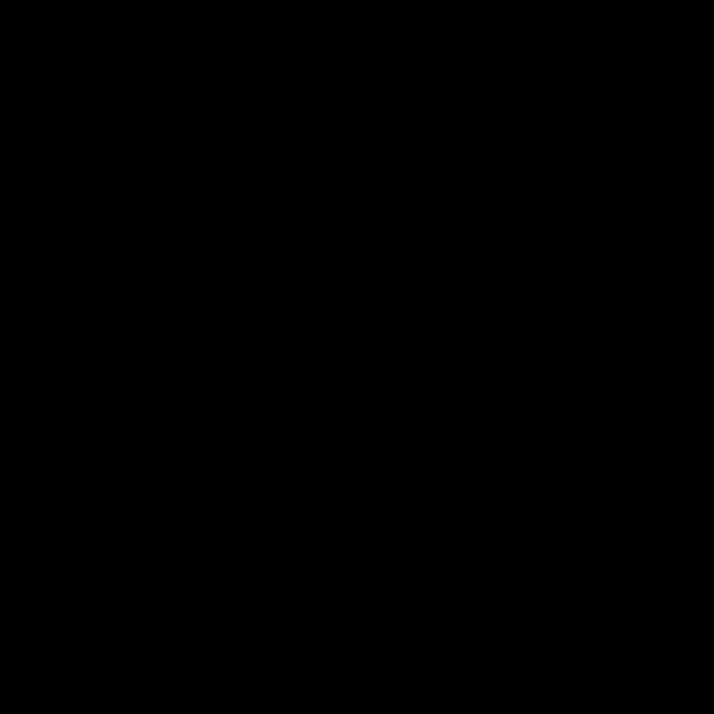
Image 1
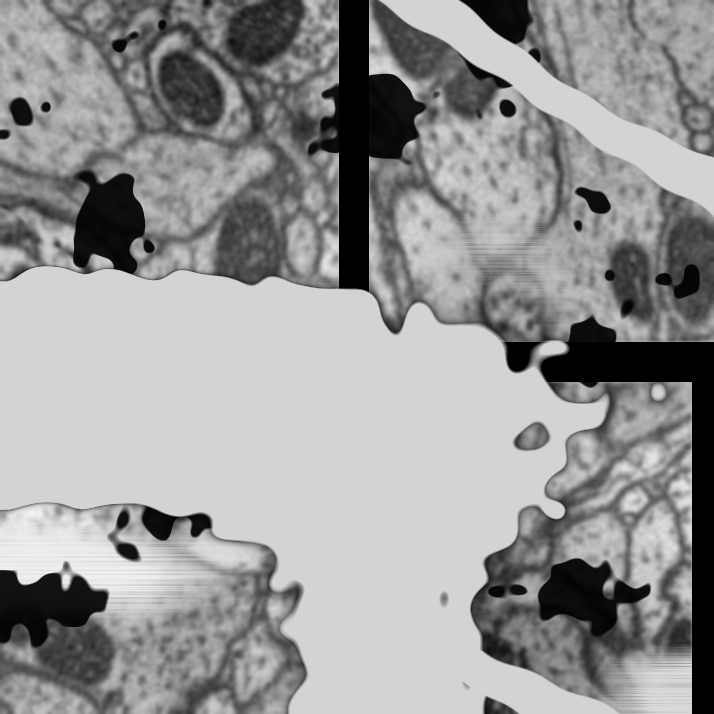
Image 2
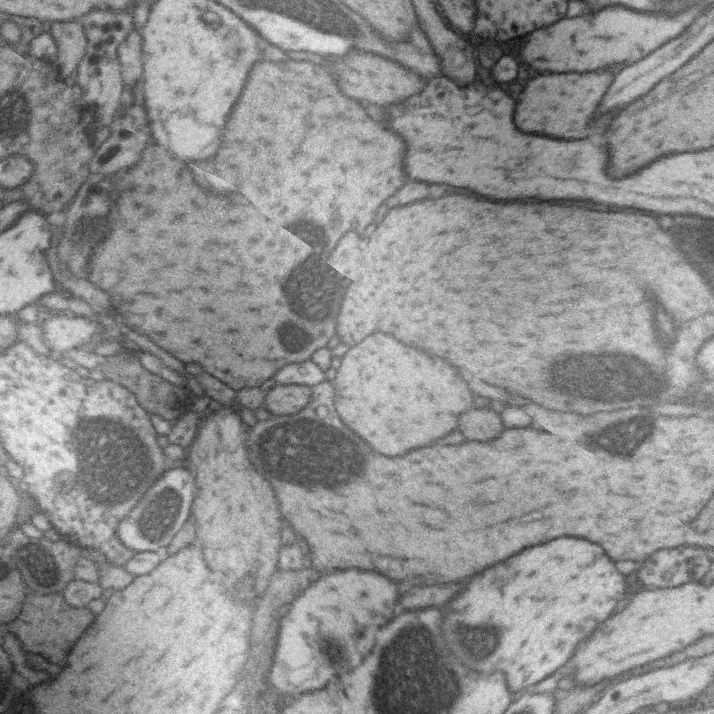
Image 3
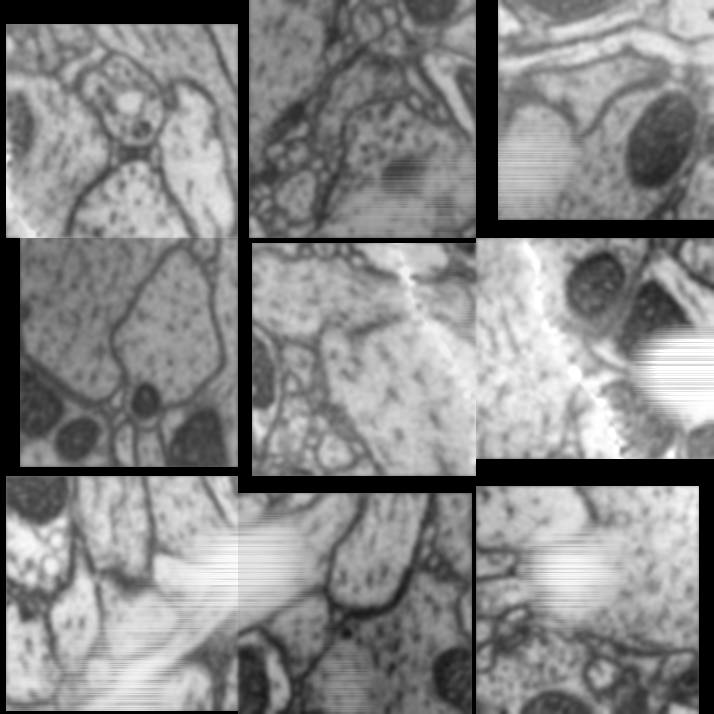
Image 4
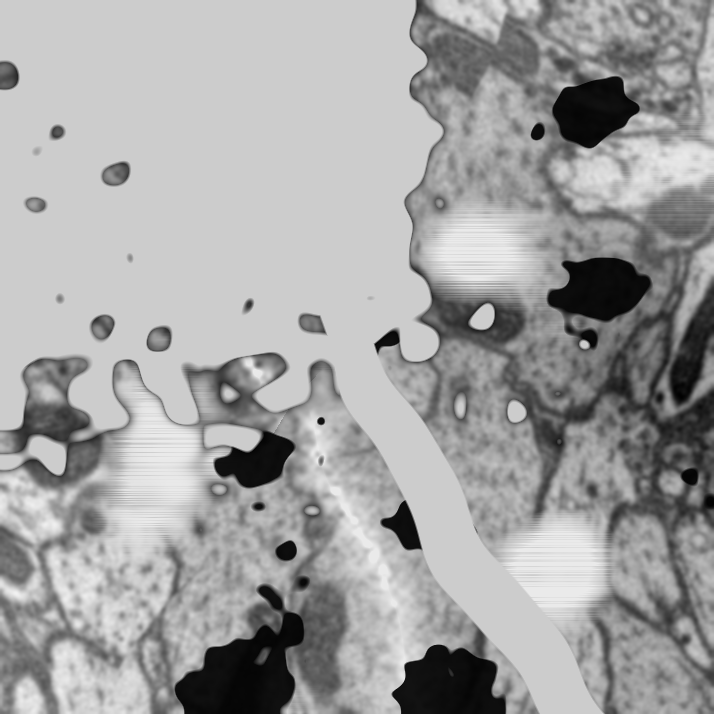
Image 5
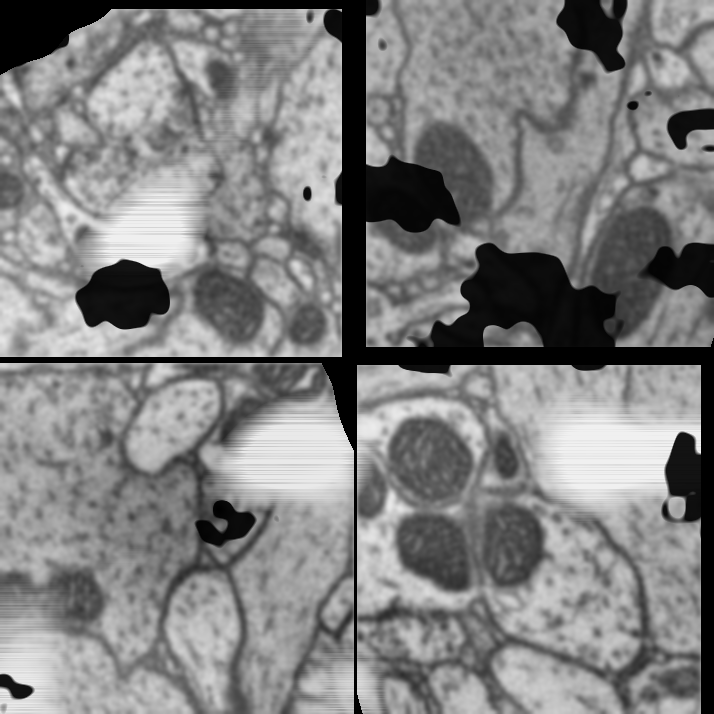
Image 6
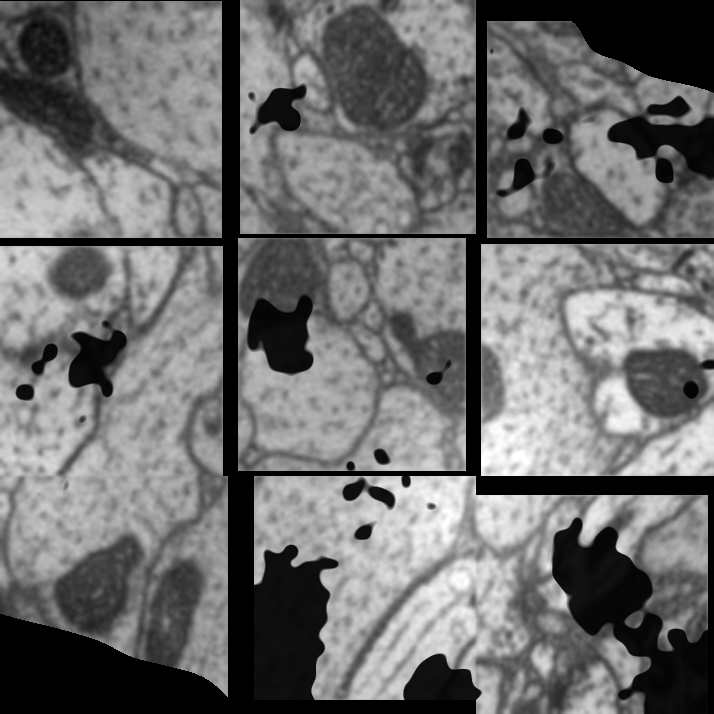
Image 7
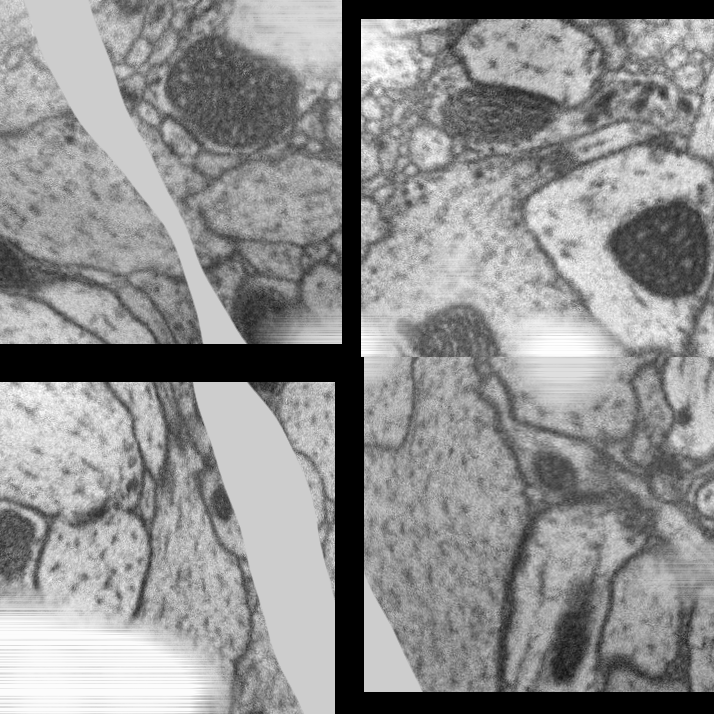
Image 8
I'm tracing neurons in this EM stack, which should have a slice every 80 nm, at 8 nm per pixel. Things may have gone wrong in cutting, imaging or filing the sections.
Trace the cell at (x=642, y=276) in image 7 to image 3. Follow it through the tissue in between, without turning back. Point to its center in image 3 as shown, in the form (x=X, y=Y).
(x=130, y=52)

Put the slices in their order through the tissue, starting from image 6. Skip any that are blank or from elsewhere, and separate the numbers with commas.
6, 4, 2, 3, 5, 7, 8

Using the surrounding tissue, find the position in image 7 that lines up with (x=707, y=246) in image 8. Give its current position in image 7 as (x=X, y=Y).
(x=706, y=392)

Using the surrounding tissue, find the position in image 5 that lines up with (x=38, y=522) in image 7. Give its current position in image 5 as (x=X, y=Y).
(x=187, y=661)

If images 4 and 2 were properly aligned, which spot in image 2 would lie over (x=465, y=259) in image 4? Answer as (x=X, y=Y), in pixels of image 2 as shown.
(x=24, y=247)

